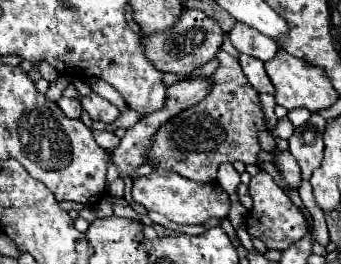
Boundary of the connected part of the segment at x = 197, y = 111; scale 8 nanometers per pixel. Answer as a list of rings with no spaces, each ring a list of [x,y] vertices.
[[[219,51],[217,59],[219,59],[219,67],[209,77],[211,79],[209,95],[203,101],[199,101],[197,105],[193,105],[191,109],[181,111],[177,117],[173,117],[169,123],[165,123],[165,127],[161,127],[161,131],[155,135],[153,151],[149,151],[149,161],[155,161],[159,165],[159,169],[163,169],[163,171],[173,169],[179,175],[185,175],[187,179],[201,181],[201,183],[213,181],[217,175],[217,167],[221,163],[227,163],[227,161],[243,161],[245,165],[257,163],[257,155],[261,153],[259,133],[267,131],[265,111],[261,107],[259,93],[251,87],[251,83],[243,75],[237,57],[233,57],[227,51]]]

